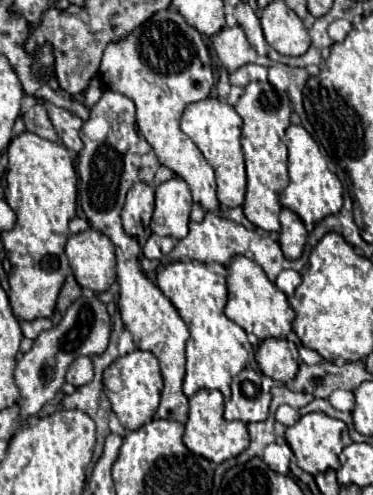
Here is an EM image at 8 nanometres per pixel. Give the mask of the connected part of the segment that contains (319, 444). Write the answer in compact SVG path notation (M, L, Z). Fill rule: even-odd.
M308 412L294 426L286 428L286 442L292 448L292 452L298 460L298 466L312 476L326 472L326 470L338 470L340 468L338 454L342 452L344 446L352 444L346 424L338 418L330 418L322 412Z

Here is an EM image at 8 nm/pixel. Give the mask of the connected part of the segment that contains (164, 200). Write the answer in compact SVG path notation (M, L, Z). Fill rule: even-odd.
M172 178L156 188L156 210L150 228L158 236L184 238L188 234L192 196L182 178Z

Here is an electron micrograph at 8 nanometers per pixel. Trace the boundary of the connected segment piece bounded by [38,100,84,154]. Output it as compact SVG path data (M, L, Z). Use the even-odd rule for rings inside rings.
M38 100L40 104L44 104L48 108L48 116L62 140L62 144L72 150L72 152L80 152L82 150L82 138L80 138L80 128L82 128L82 120L72 116L70 112L64 112L64 108L56 108L54 104L48 104L46 100Z

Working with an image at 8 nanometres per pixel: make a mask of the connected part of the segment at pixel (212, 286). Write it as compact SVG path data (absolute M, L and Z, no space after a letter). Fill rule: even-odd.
M172 262L158 272L156 286L172 302L190 330L190 340L186 344L184 394L192 396L194 392L206 388L220 390L224 398L230 398L230 382L246 366L252 346L246 332L224 314L228 300L224 276L214 274L200 262Z

